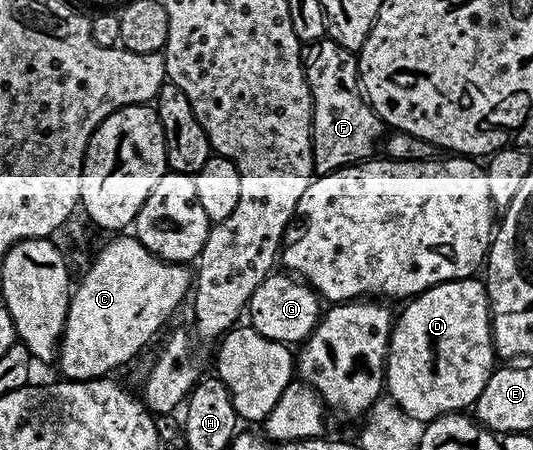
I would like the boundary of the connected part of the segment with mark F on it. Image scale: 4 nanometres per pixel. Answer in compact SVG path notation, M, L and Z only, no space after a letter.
M325 38L307 45L303 53L304 77L312 95L312 166L317 173L336 172L350 164L361 163L373 155L372 147L381 143L386 125L364 99L360 70L353 49L343 48L337 40Z

